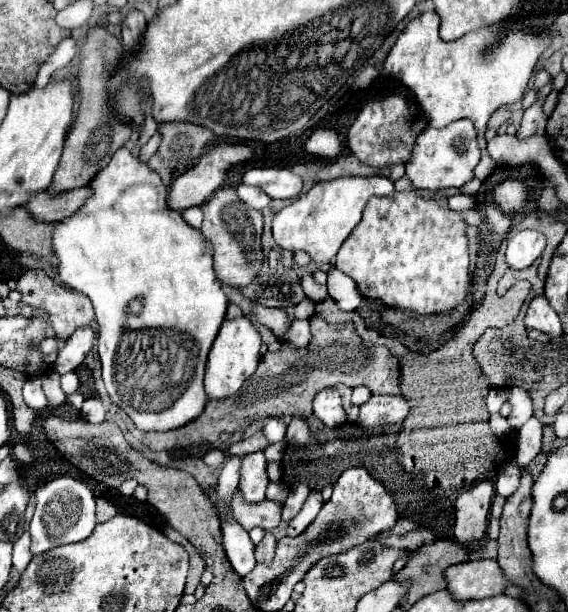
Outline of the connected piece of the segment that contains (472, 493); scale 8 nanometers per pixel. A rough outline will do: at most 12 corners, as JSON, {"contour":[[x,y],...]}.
{"contour":[[477,481],[455,503],[455,539],[485,537],[491,481]]}

